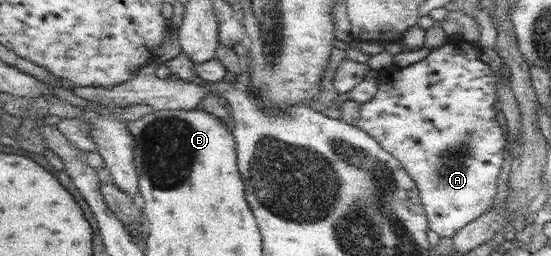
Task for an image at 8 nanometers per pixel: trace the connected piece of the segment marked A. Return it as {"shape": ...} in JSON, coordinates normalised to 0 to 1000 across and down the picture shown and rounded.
{"shape":[[[824,152],[811,160],[799,188],[786,188],[777,219],[764,238],[744,250],[733,266],[722,270],[715,285],[708,285],[701,309],[690,309],[690,340],[686,363],[653,406],[653,457],[646,465],[646,492],[661,504],[672,523],[688,566],[704,590],[722,637],[737,664],[737,676],[753,707],[755,730],[760,738],[762,785],[773,828],[773,848],[779,871],[779,895],[791,902],[800,926],[819,930],[828,910],[828,898],[849,879],[853,863],[868,855],[875,832],[882,832],[893,813],[897,770],[902,754],[902,707],[911,660],[913,590],[917,586],[918,551],[915,539],[915,504],[904,465],[897,406],[902,391],[902,324],[904,309],[898,285],[889,270],[889,258],[871,230],[871,184],[864,168],[851,164],[846,152]]]}

